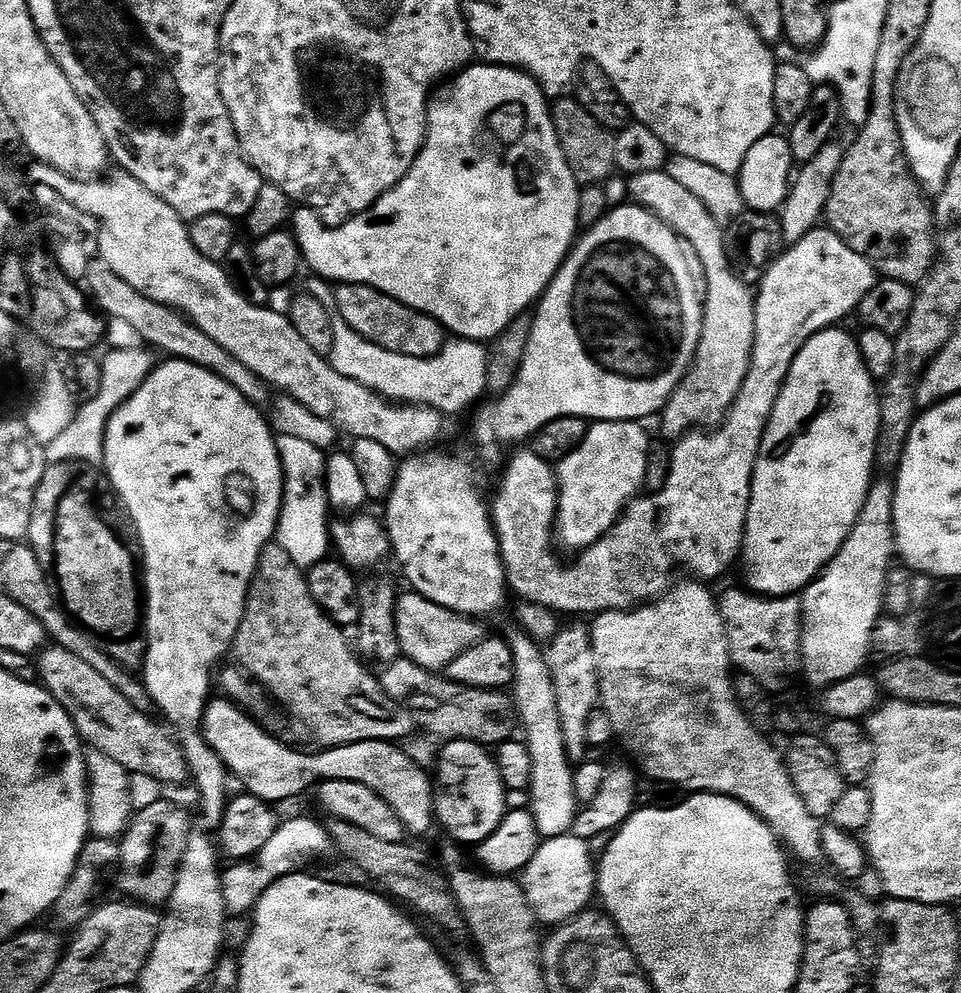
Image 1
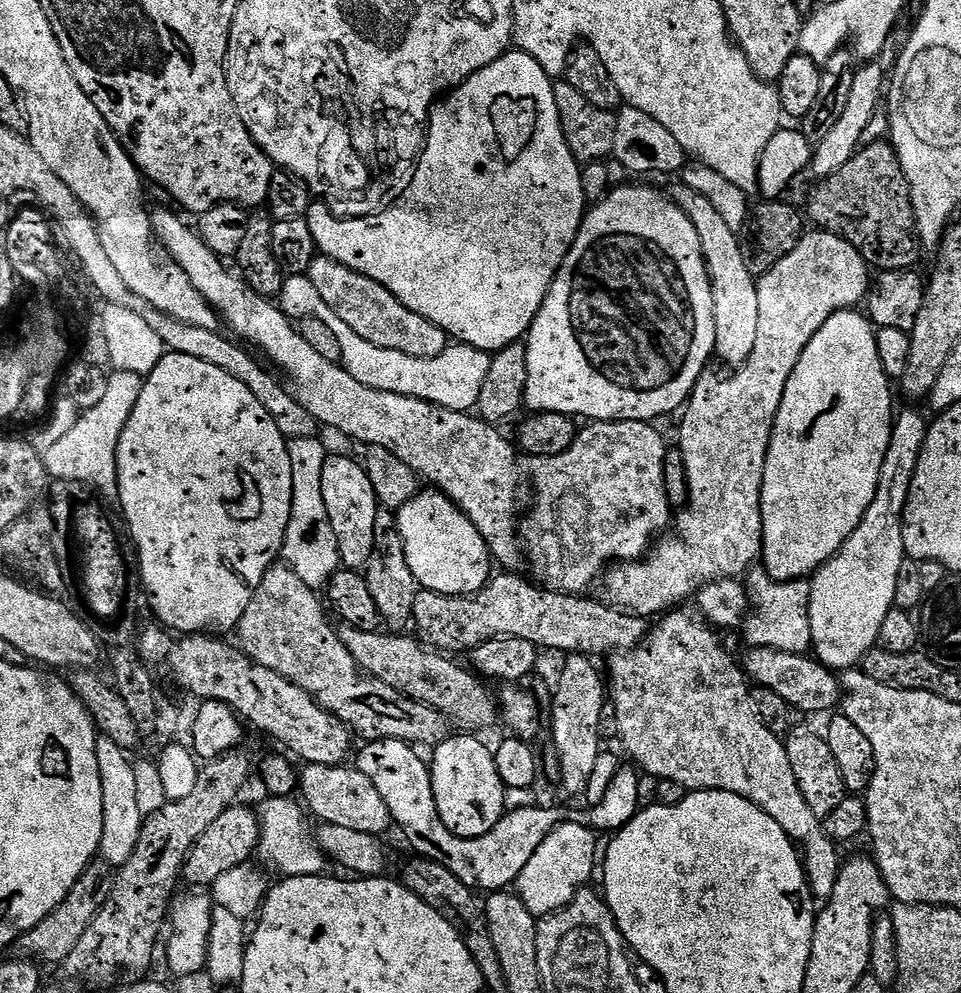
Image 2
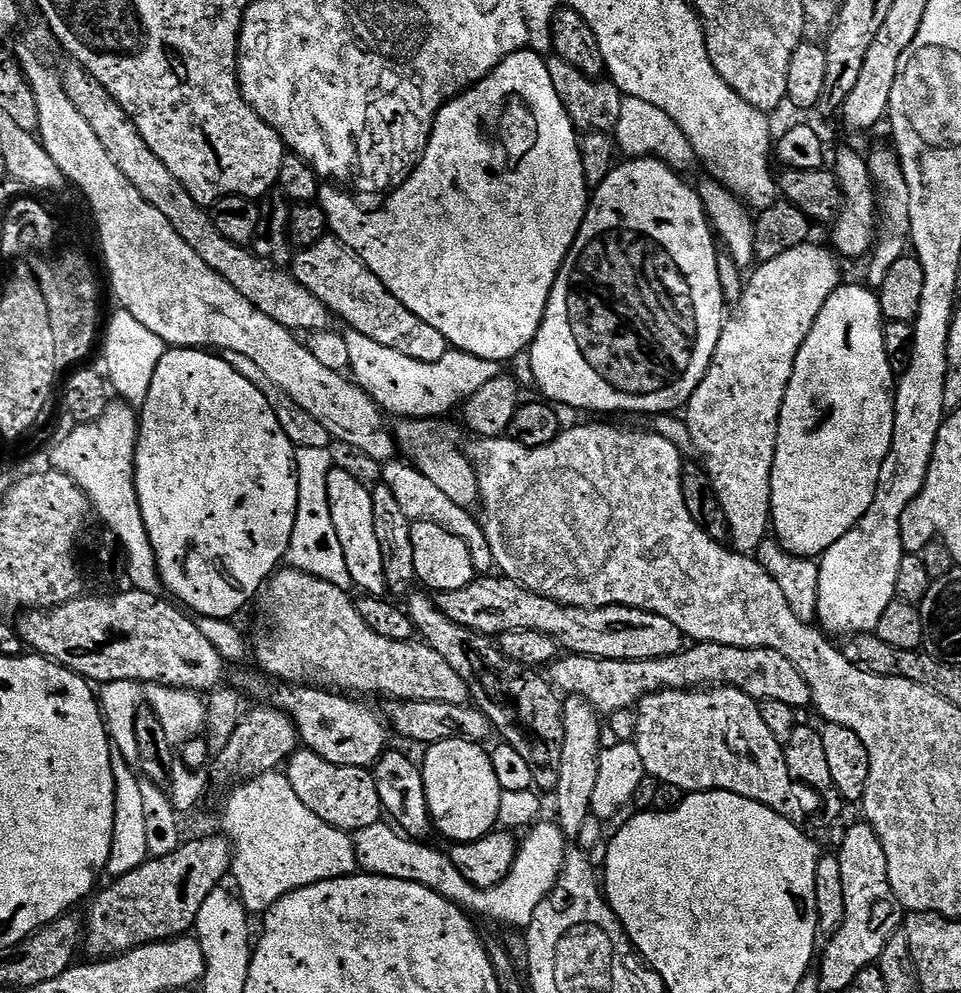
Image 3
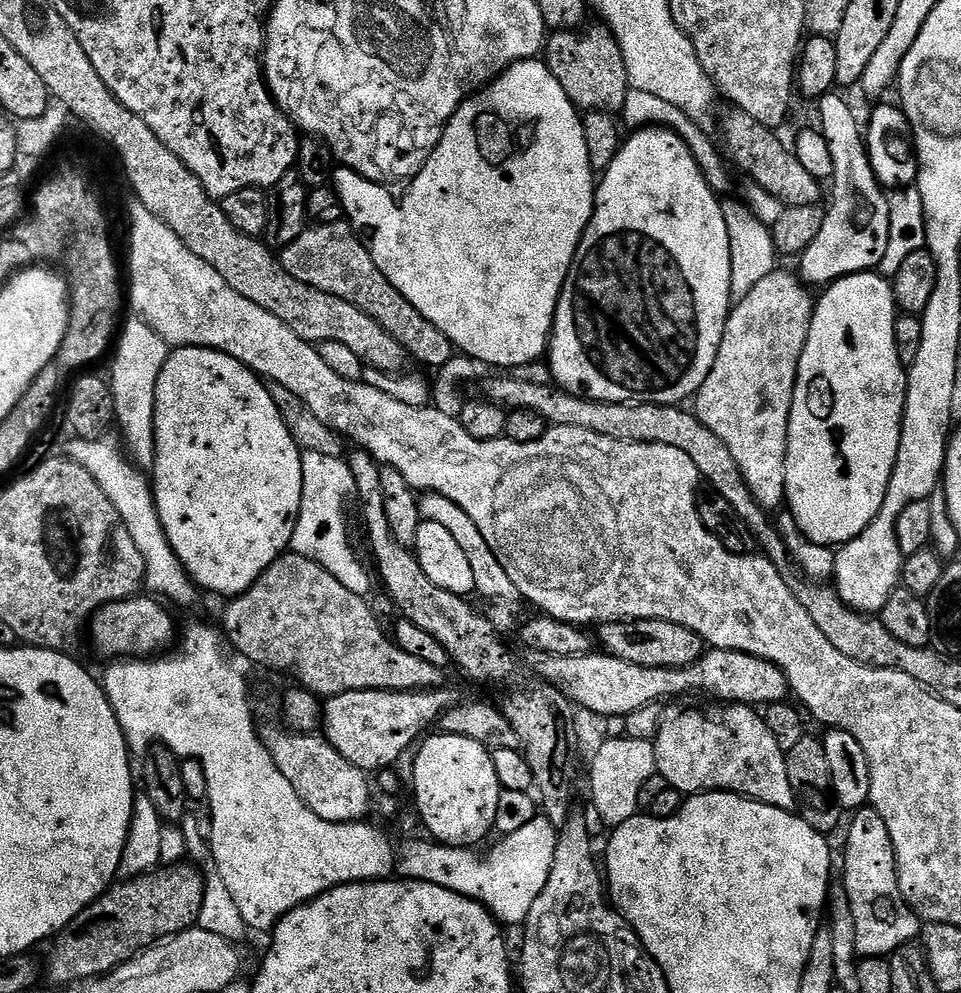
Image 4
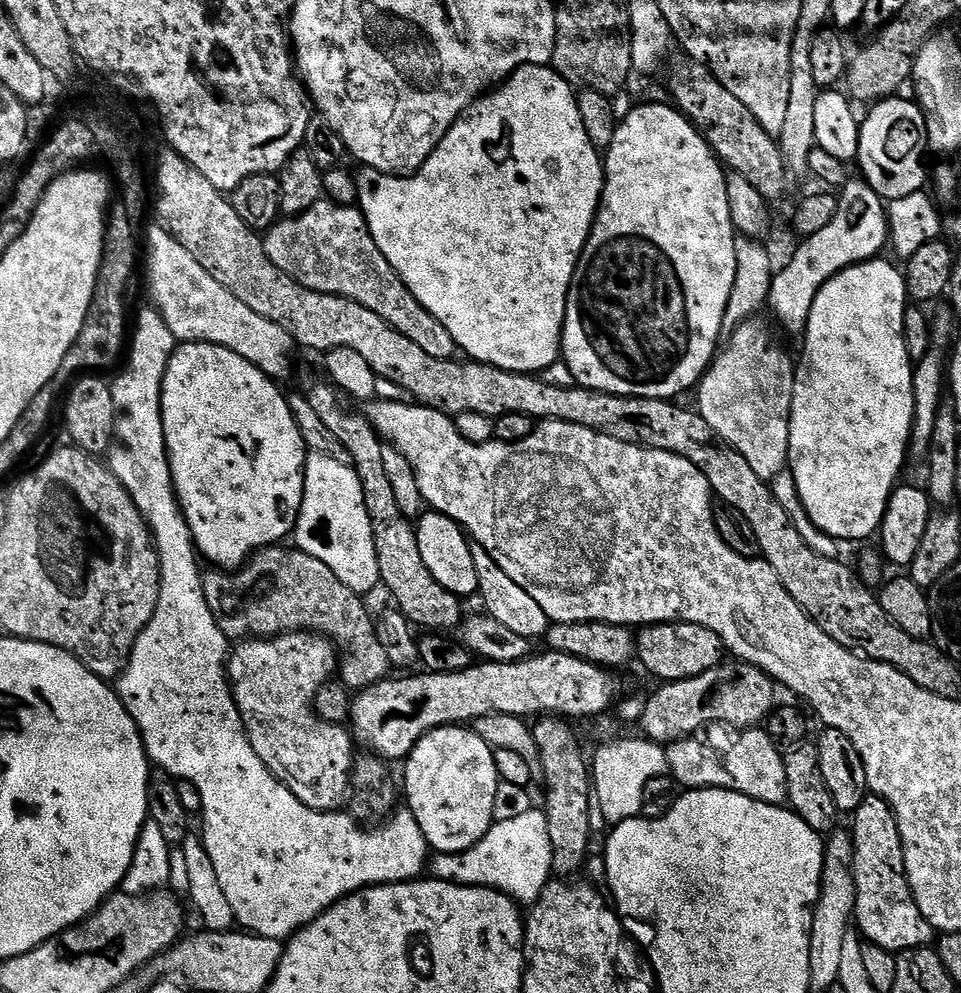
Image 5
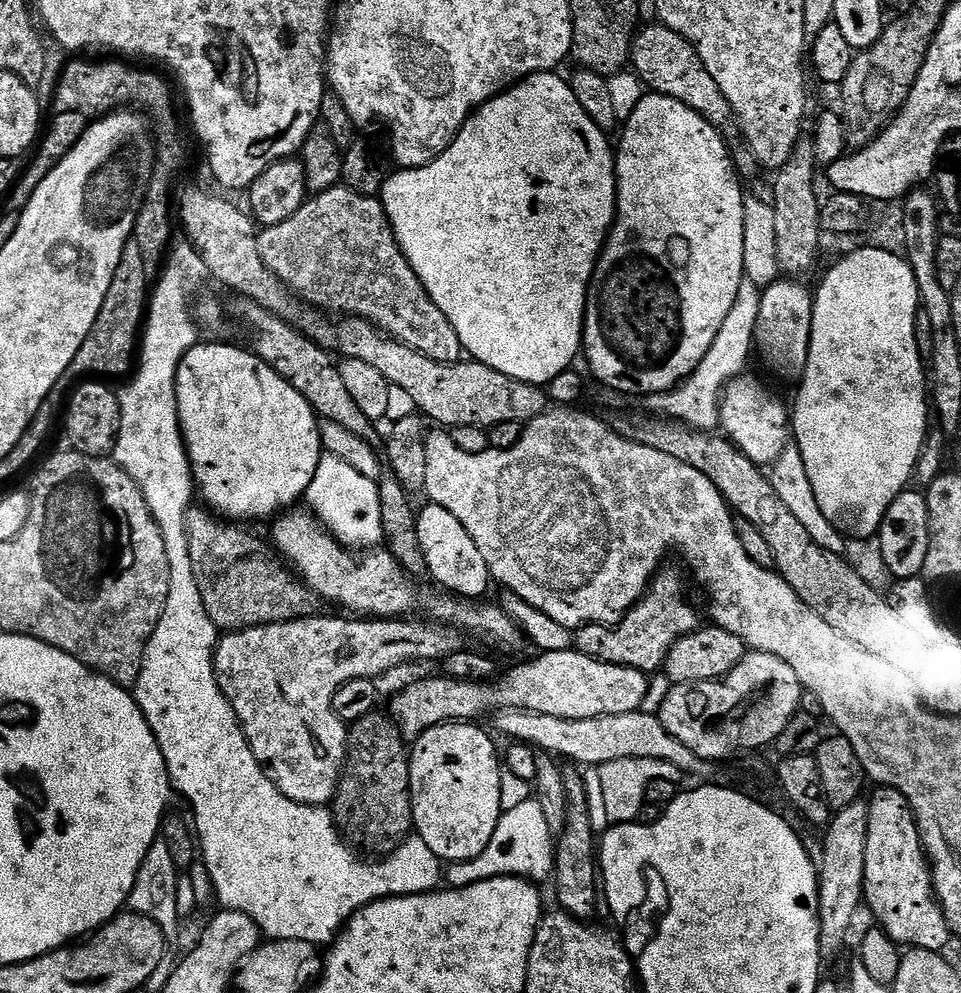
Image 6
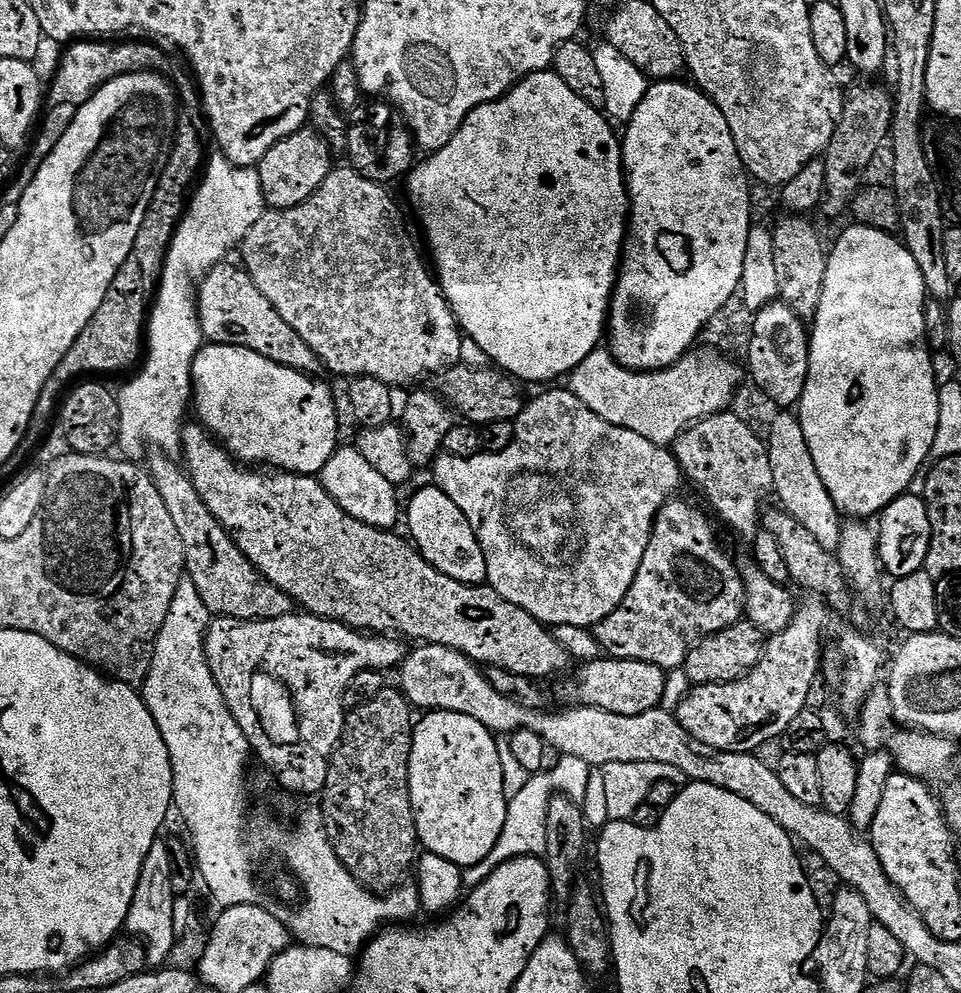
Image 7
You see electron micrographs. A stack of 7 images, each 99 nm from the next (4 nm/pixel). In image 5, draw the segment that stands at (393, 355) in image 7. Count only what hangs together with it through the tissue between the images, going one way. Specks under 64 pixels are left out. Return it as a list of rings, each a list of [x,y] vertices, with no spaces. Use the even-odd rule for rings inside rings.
[[[322,199],[301,216],[281,219],[263,237],[264,249],[290,278],[302,286],[322,294],[334,294],[358,302],[394,326],[414,346],[422,346],[430,358],[451,360],[458,349],[450,330],[410,294],[406,282],[398,278],[394,266],[386,262],[386,254],[378,250],[378,242],[370,234],[370,226],[363,212],[356,206],[342,206],[330,199]]]

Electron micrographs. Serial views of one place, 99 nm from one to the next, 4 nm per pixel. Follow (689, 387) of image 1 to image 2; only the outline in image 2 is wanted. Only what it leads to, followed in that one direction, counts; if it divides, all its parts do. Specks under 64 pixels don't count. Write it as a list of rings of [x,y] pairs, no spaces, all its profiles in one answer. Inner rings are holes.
[[[677,184],[668,192],[669,199],[677,205],[691,221],[693,227],[696,228],[702,246],[702,254],[704,255],[704,266],[708,273],[709,281],[712,285],[712,301],[714,302],[714,322],[716,323],[716,349],[715,355],[721,356],[726,363],[731,366],[739,366],[744,364],[754,348],[754,338],[758,336],[758,294],[756,286],[757,277],[750,274],[750,270],[746,266],[742,258],[740,250],[740,242],[737,233],[726,226],[724,219],[714,206],[710,205],[708,198],[702,197],[697,191],[690,190],[683,184]]]

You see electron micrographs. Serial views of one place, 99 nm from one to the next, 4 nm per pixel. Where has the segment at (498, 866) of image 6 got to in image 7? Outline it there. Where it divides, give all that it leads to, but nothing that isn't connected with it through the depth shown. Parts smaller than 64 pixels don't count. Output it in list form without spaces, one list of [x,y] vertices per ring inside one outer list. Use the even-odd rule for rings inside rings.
[[[560,756],[557,761],[553,768],[551,765],[539,774],[532,774],[526,786],[509,800],[506,822],[502,826],[498,842],[478,866],[481,873],[487,874],[500,864],[519,856],[543,857],[546,850],[546,810],[550,806],[550,798],[553,794],[577,794],[576,792],[584,792],[588,788],[589,764],[582,762],[582,758],[573,756]]]

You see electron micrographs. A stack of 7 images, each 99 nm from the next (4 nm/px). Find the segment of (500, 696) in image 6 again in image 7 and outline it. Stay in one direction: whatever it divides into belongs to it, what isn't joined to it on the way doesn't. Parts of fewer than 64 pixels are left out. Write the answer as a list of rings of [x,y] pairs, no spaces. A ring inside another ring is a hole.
[[[601,658],[581,663],[578,669],[580,673],[576,676],[575,700],[577,705],[623,716],[646,714],[650,710],[661,707],[660,699],[663,698],[664,687],[668,684],[664,676],[667,675],[665,669],[654,666],[650,662]]]

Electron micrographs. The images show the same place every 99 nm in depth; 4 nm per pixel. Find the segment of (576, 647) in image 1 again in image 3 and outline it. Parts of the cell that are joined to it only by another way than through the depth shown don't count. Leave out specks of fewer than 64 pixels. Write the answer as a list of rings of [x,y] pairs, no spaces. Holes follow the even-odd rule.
[[[569,695],[567,699],[563,701],[564,705],[564,737],[562,738],[562,762],[558,762],[558,786],[556,787],[556,791],[554,793],[554,799],[556,799],[556,816],[554,816],[554,823],[559,826],[564,831],[565,837],[573,838],[572,836],[576,836],[580,831],[583,830],[584,827],[588,824],[588,816],[591,817],[593,815],[592,810],[592,799],[594,798],[594,786],[598,782],[598,762],[600,761],[600,754],[602,751],[602,743],[600,744],[600,726],[602,730],[602,724],[600,724],[596,719],[598,719],[598,713],[595,708],[593,708],[590,701],[588,701],[584,697]]]

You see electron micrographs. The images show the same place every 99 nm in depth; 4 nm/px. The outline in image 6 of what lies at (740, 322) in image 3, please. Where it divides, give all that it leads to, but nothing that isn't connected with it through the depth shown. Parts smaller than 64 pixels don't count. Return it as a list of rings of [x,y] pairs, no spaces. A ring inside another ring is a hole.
[[[733,376],[720,398],[720,423],[727,436],[740,453],[758,466],[770,466],[790,440],[790,408],[784,405],[756,376]]]

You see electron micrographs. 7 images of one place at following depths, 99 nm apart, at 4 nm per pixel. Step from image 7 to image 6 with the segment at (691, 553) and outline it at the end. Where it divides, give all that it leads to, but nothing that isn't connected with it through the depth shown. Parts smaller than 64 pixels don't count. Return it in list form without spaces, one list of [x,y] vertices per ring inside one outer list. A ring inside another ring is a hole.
[[[664,566],[652,577],[647,592],[630,611],[620,617],[617,624],[585,624],[575,629],[574,648],[595,660],[652,674],[655,668],[665,667],[668,647],[678,638],[695,632],[701,624],[695,606],[684,597],[684,580],[679,570]]]

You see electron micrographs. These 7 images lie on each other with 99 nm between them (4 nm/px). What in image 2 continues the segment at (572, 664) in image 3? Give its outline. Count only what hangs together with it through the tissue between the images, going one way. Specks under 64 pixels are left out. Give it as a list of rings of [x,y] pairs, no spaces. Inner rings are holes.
[[[748,648],[742,659],[742,671],[757,688],[774,690],[778,698],[788,703],[789,709],[800,712],[828,712],[842,700],[842,686],[833,669],[824,667],[819,660],[799,656],[773,648]]]

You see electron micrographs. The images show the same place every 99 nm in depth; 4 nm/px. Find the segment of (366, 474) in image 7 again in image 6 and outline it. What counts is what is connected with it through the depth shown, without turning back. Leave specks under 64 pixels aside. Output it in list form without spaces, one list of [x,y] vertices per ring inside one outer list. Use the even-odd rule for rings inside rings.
[[[321,455],[318,470],[314,470],[314,478],[306,493],[307,500],[307,507],[316,519],[343,547],[349,550],[370,550],[384,540],[379,483],[354,470],[354,466],[350,466],[342,458]]]

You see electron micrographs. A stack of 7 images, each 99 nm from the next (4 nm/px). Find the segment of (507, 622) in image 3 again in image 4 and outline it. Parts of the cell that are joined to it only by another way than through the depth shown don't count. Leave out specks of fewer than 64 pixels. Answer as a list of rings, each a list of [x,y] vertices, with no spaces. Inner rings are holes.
[[[611,620],[608,624],[599,625],[598,632],[598,644],[605,653],[636,663],[640,667],[690,666],[706,651],[704,640],[694,634],[694,630],[686,630],[686,626],[665,620]]]

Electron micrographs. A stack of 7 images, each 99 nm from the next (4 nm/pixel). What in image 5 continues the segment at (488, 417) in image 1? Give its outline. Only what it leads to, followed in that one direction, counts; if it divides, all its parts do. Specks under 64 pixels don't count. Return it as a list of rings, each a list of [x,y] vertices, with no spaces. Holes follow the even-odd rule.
[[[666,102],[640,104],[628,117],[616,126],[614,142],[606,150],[604,160],[604,199],[600,211],[592,223],[592,233],[580,256],[572,289],[568,295],[566,318],[564,319],[564,342],[562,360],[570,366],[577,385],[595,392],[605,392],[611,396],[636,396],[639,400],[670,400],[683,394],[687,388],[695,389],[704,378],[708,365],[712,363],[721,343],[720,331],[726,328],[724,315],[734,290],[734,274],[738,270],[736,241],[738,233],[731,220],[730,199],[727,194],[726,169],[720,159],[713,154],[706,138],[679,108]]]

